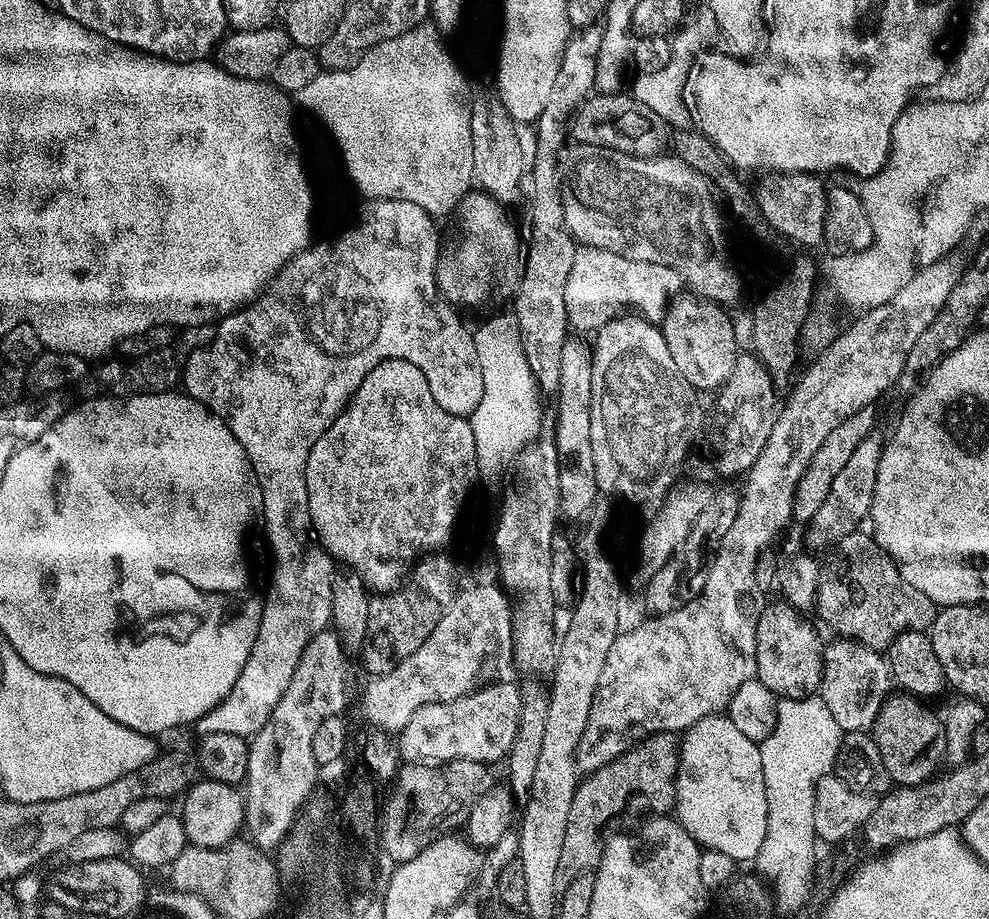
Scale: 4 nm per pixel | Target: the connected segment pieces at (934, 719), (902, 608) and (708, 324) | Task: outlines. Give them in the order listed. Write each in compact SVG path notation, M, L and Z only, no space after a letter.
M892 694L870 729L878 754L882 754L882 762L886 765L886 774L890 774L896 786L914 787L926 783L941 771L940 763L948 756L943 719L920 704L923 703L911 694Z
M864 530L854 531L842 538L835 545L836 553L832 561L820 573L820 585L816 588L815 611L820 611L820 616L841 637L856 640L877 650L887 649L892 640L903 632L922 632L931 629L938 611L938 605L922 590L914 590L902 578L896 563L888 556L888 551L876 541L875 535L864 533Z
M708 298L684 300L673 303L662 321L662 331L666 347L674 358L678 371L695 390L702 388L723 389L734 373L738 355L736 348L736 328L732 320L723 312L719 303Z

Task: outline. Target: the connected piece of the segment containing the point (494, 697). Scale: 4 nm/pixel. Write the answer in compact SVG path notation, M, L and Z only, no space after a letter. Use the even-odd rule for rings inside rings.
M488 684L476 688L468 696L454 701L438 702L432 705L421 705L414 710L410 722L398 734L400 740L401 761L410 764L448 764L454 759L472 759L474 762L488 764L492 760L503 761L507 757L518 734L522 697L512 684Z

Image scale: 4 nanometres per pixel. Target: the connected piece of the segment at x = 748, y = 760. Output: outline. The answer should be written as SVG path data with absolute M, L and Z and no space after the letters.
M727 715L702 718L683 733L680 740L680 765L676 771L676 807L679 827L696 839L704 848L713 848L737 862L755 861L766 837L766 784L763 781L760 744L746 738Z

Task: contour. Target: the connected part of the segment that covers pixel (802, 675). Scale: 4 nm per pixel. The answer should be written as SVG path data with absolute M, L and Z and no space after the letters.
M777 602L759 609L756 618L756 651L754 653L754 676L775 693L777 697L811 697L820 687L822 641L810 625L800 620L801 613L789 604Z

